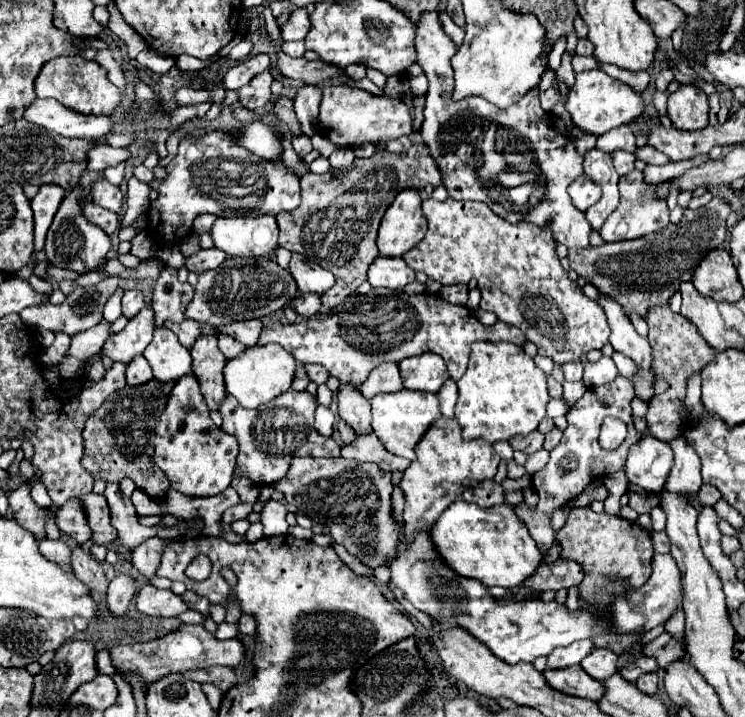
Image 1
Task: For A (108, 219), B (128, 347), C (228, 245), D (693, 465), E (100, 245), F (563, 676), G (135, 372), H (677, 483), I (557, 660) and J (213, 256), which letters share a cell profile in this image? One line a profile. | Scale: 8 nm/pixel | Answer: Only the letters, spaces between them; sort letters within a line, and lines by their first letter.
A
B
C
D H
E
F
G
I
J

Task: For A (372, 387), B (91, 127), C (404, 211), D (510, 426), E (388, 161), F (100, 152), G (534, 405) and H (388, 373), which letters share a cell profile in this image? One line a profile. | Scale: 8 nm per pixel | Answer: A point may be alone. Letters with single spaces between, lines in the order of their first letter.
A H
B
C
D G
E
F

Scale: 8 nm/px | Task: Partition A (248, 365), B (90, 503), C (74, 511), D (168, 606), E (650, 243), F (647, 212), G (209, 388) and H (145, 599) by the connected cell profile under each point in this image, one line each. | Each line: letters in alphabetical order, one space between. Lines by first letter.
A
B
C
D H
E
F
G

